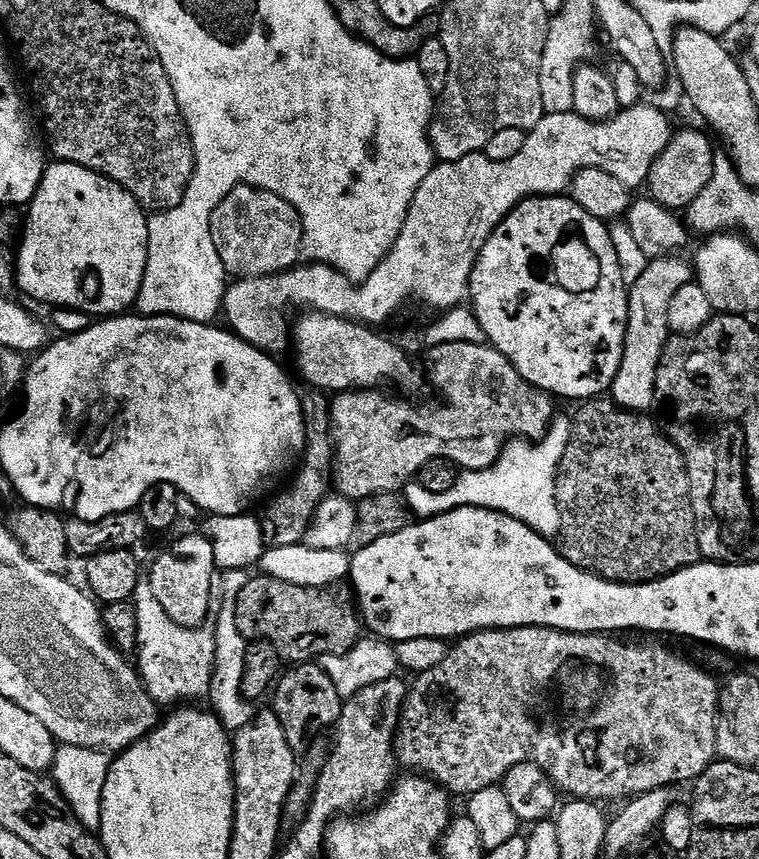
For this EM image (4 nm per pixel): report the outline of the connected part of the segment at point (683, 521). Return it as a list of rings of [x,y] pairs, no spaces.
[[[611,403],[608,404],[602,405],[601,408],[581,407],[584,409],[570,420],[572,425],[570,442],[562,454],[560,465],[556,468],[556,509],[560,515],[558,533],[560,556],[566,558],[566,562],[587,572],[592,572],[603,580],[613,580],[619,584],[645,584],[647,580],[656,580],[659,576],[668,576],[671,572],[688,568],[691,564],[701,563],[700,546],[696,541],[696,523],[692,513],[692,503],[688,497],[688,471],[684,465],[682,454],[661,431],[655,419],[647,420],[647,415],[630,412],[627,408],[613,406]]]

